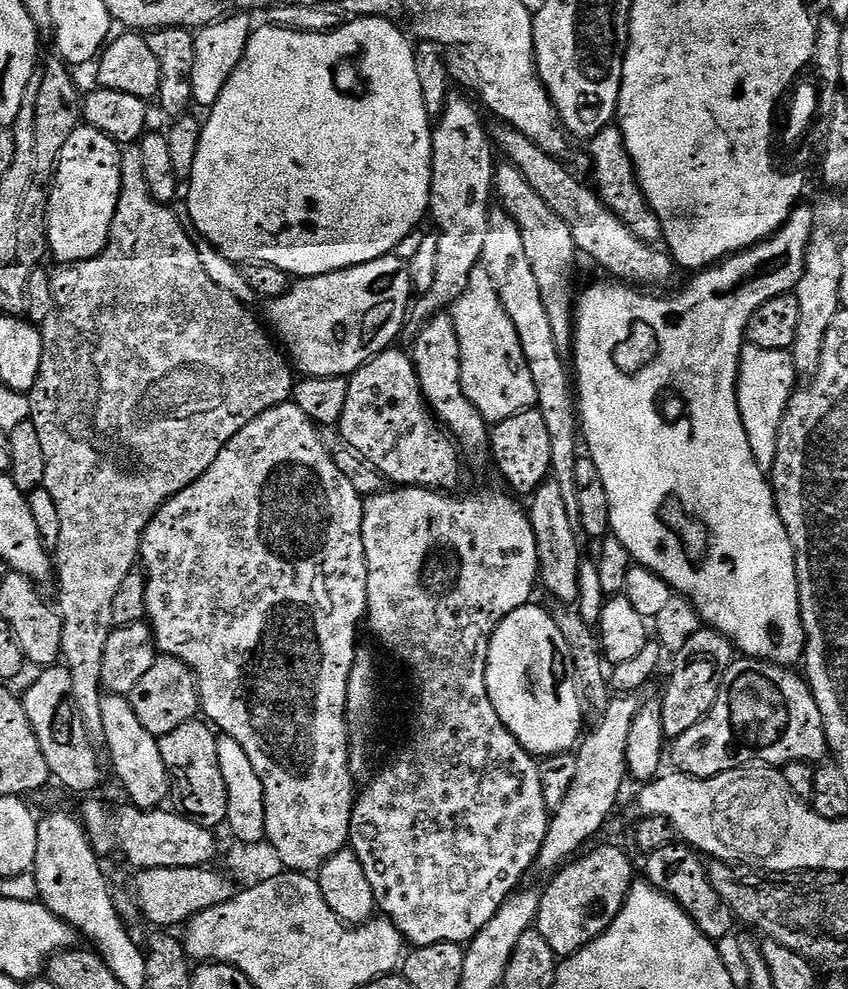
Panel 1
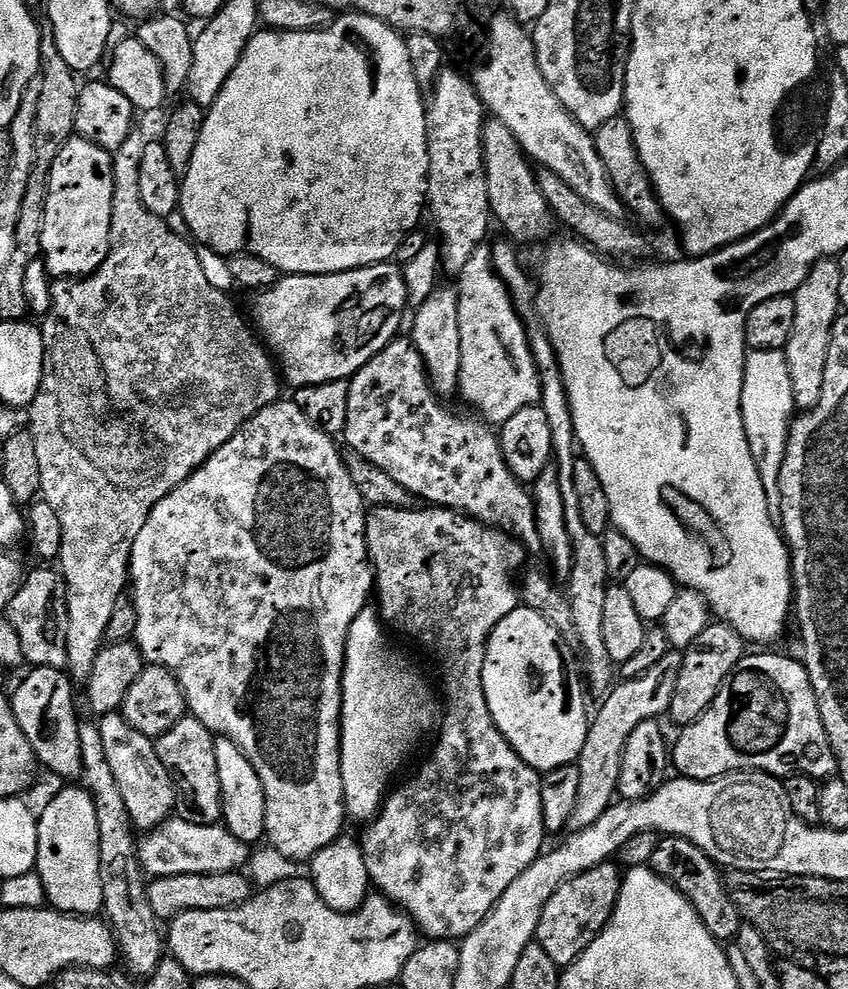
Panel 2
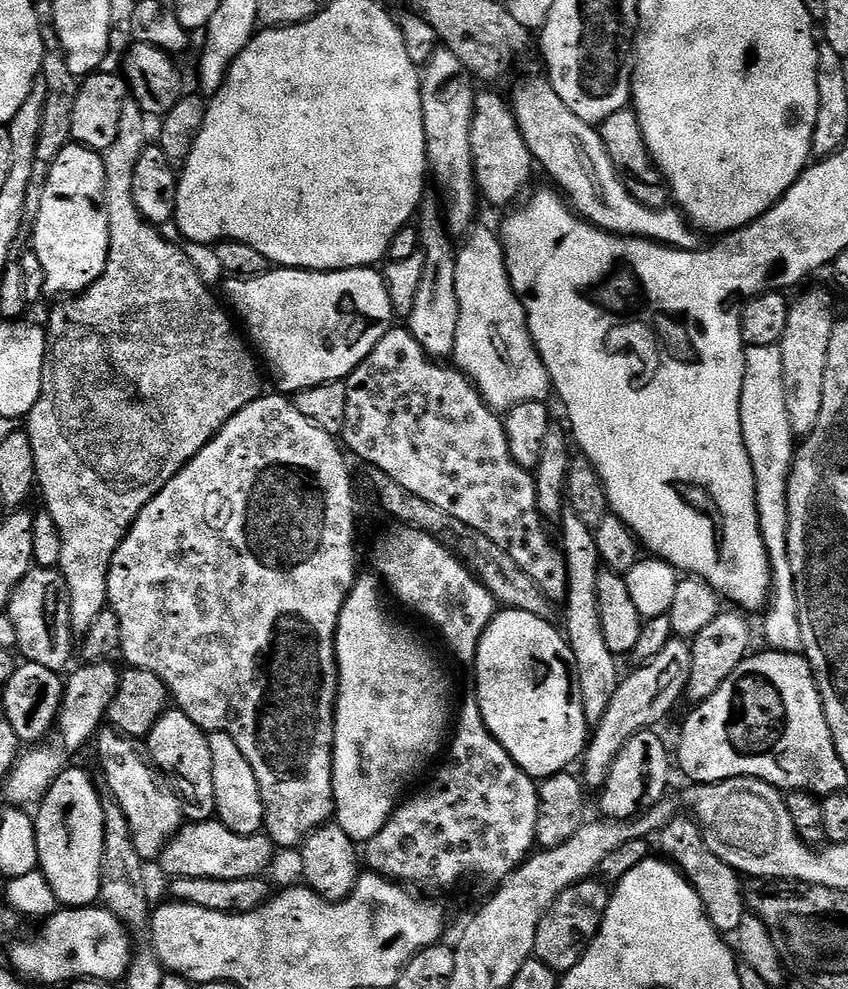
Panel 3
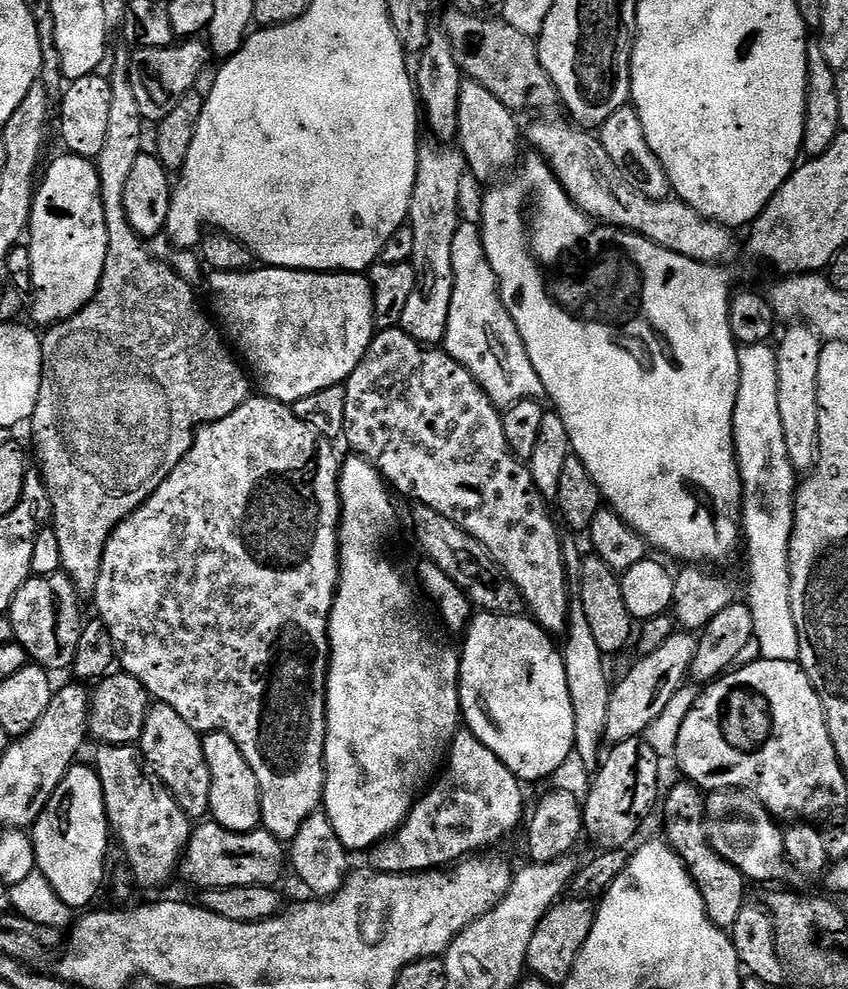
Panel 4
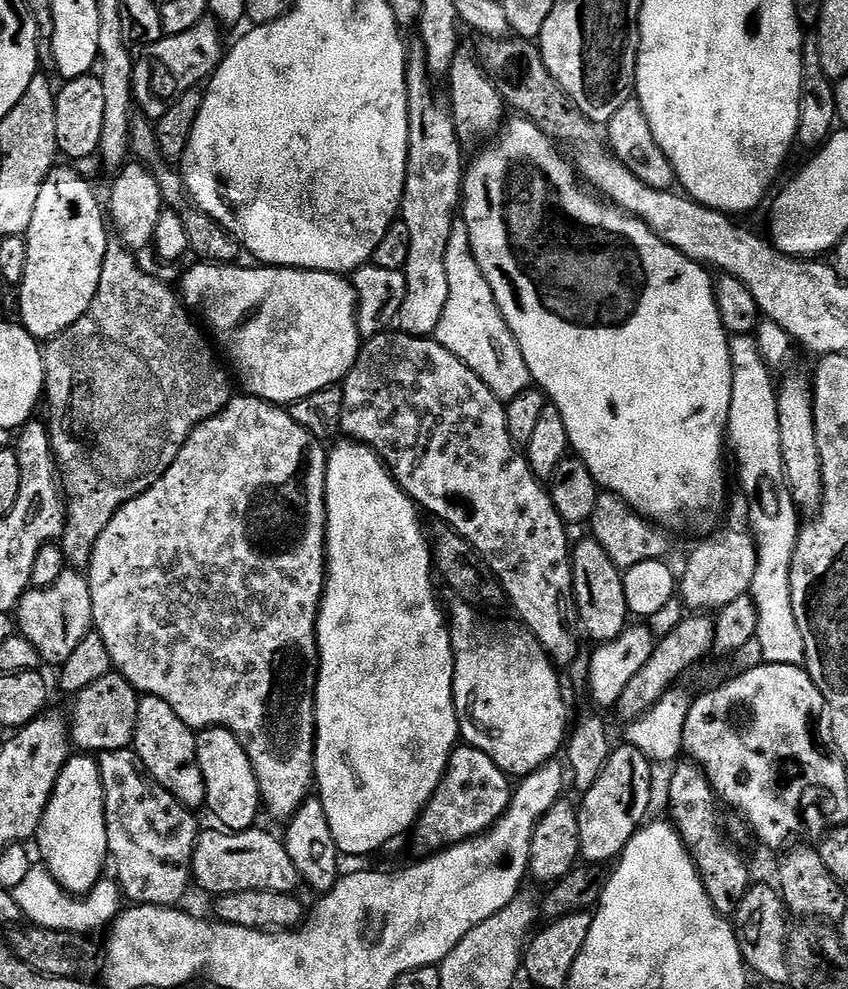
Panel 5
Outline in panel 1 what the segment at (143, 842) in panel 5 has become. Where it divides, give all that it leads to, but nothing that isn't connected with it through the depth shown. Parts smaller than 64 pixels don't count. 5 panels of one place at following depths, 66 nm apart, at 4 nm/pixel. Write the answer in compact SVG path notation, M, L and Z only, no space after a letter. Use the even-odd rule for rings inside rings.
M101 695L102 730L104 731L103 747L108 748L112 759L112 768L120 779L122 787L128 791L133 805L145 810L156 810L173 791L172 779L168 777L166 762L162 762L162 750L157 736L150 734L146 726L138 720L134 706L128 696Z

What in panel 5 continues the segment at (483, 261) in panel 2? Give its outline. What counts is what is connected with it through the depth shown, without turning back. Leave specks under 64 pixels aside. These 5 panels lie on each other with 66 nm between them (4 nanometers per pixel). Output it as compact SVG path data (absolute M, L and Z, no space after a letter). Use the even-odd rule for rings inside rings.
M457 218L454 230L450 230L450 243L446 246L446 276L450 281L450 298L446 298L446 310L442 312L442 322L438 322L434 339L446 346L450 354L466 362L466 366L490 386L499 400L513 400L529 388L533 378L510 326L506 326L502 318L494 290L490 290L486 274L482 274L474 258L468 227L462 218Z

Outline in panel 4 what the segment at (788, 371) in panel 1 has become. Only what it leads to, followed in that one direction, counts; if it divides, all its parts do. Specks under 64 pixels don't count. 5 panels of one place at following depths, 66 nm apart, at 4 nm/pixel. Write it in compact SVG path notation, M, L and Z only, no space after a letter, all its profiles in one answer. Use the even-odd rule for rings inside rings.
M767 343L745 344L738 351L738 362L740 363L740 385L738 386L738 398L734 406L734 422L732 423L732 437L736 442L736 460L740 463L740 480L744 483L744 503L742 505L742 534L746 539L746 548L748 544L748 562L752 566L752 585L748 588L748 597L746 603L754 618L754 637L755 647L760 647L759 655L766 660L774 662L799 661L800 635L798 626L794 622L792 613L792 599L790 598L790 566L788 565L788 555L790 554L790 538L792 537L792 527L796 521L796 489L798 487L798 473L795 466L792 465L790 454L786 452L786 434L782 428L782 414L778 412L778 362L776 361L775 347Z

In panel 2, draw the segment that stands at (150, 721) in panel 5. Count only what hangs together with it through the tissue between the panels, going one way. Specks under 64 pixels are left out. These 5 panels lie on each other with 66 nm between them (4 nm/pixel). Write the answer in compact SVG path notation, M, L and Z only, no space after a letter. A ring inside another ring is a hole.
M188 714L185 715L184 719L179 720L179 722L174 725L166 734L155 737L154 743L156 746L156 753L158 758L162 758L162 766L166 766L166 770L172 775L172 780L176 784L177 793L180 797L178 800L179 808L178 814L186 822L194 822L195 824L220 824L223 814L224 814L224 803L222 802L222 782L218 782L218 758L214 758L214 746L216 745L217 737L212 731L210 731L206 726L202 726L202 722L196 719L195 716Z

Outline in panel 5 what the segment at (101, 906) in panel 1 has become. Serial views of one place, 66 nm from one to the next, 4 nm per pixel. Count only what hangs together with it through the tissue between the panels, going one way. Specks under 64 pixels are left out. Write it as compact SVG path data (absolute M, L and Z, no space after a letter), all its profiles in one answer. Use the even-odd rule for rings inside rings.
M76 754L68 759L66 766L62 770L62 774L58 778L56 783L56 789L52 791L52 801L46 806L44 811L44 817L40 823L40 829L36 831L34 837L34 844L37 844L40 847L40 856L42 859L43 867L47 868L51 876L57 880L61 886L66 889L67 892L73 894L83 894L89 892L92 887L94 887L97 882L102 879L105 875L104 872L104 863L107 865L110 860L110 853L108 850L108 831L106 830L106 814L104 813L104 787L102 786L102 774L100 773L99 763L91 755L88 754Z

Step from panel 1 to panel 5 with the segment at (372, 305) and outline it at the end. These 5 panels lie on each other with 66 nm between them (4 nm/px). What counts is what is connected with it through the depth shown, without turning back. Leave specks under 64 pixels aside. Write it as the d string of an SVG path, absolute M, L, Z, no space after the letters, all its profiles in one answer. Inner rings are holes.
M196 262L189 271L188 269L181 275L180 279L180 296L183 300L185 307L193 313L198 312L202 317L206 318L212 332L211 335L215 340L215 343L219 346L222 346L227 358L230 360L229 365L233 370L235 379L238 381L239 387L240 384L245 393L250 396L257 396L260 400L265 400L271 404L279 404L281 406L290 406L298 398L306 398L310 394L314 394L318 390L323 388L330 388L336 385L339 385L343 381L344 377L348 375L349 370L354 366L354 362L357 358L360 357L360 349L362 347L362 337L360 335L360 321L358 319L358 293L355 286L352 284L351 279L345 278L339 272L310 272L306 268L277 268L275 266L255 266L256 268L242 268L240 264L218 264L218 263L206 263L206 262Z

